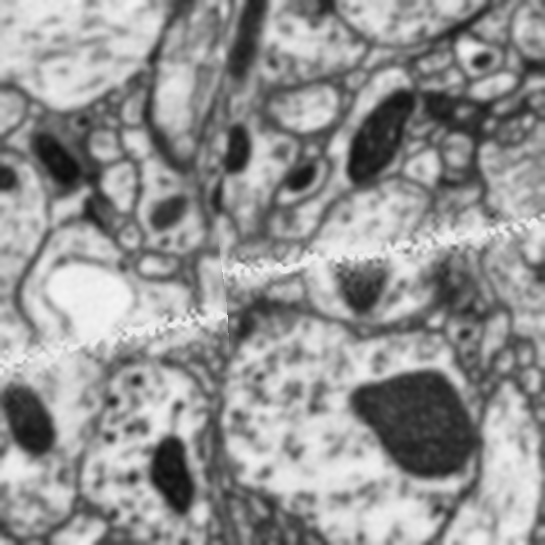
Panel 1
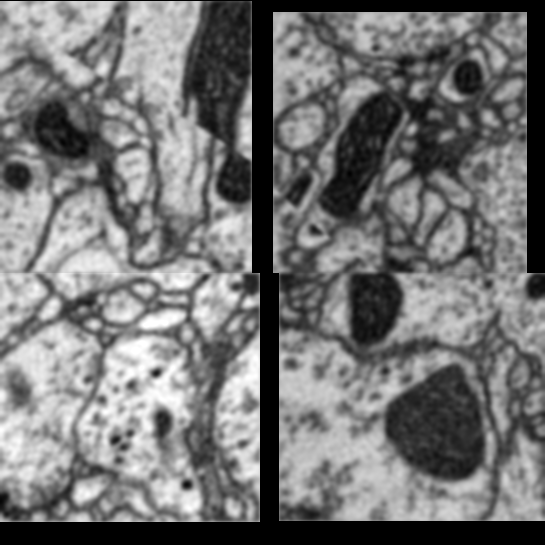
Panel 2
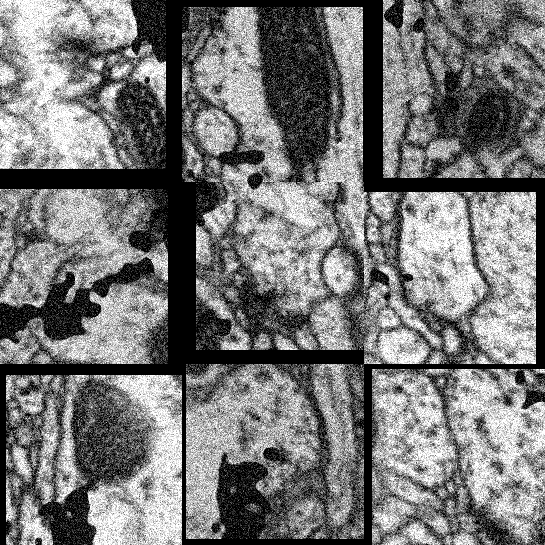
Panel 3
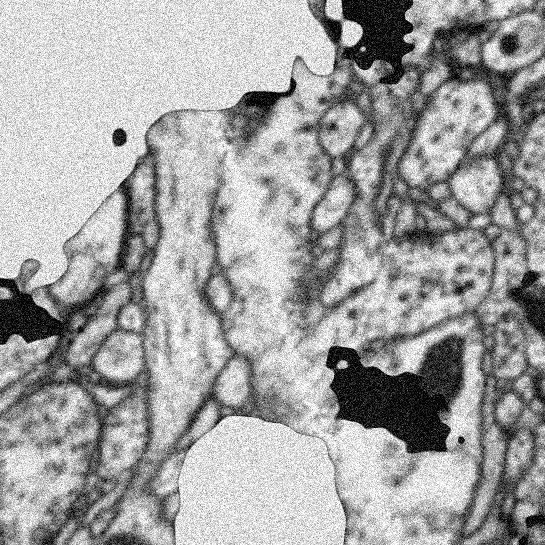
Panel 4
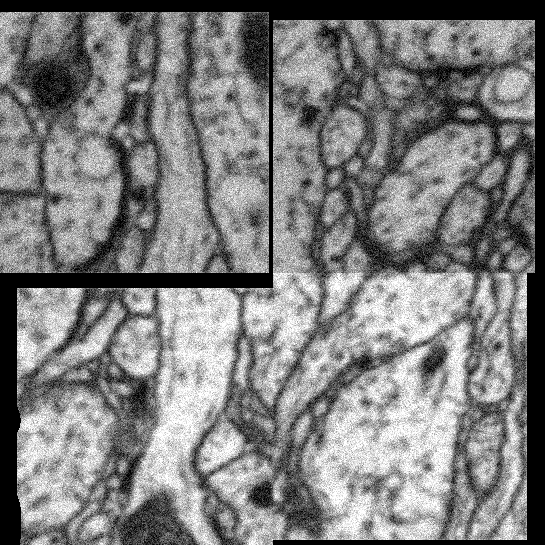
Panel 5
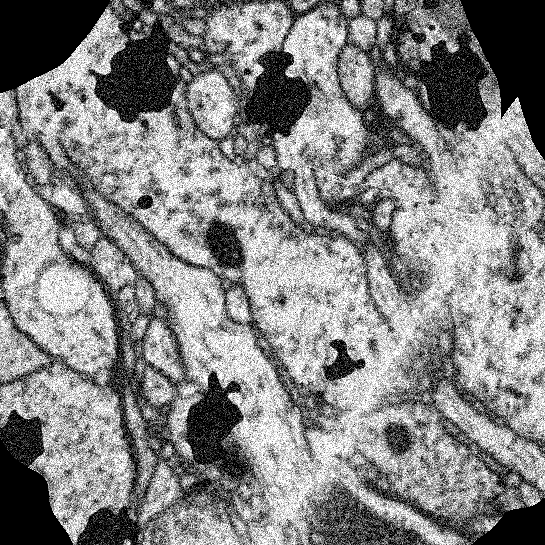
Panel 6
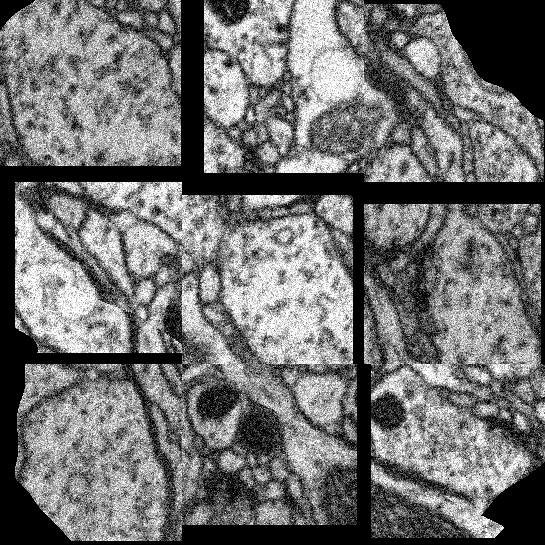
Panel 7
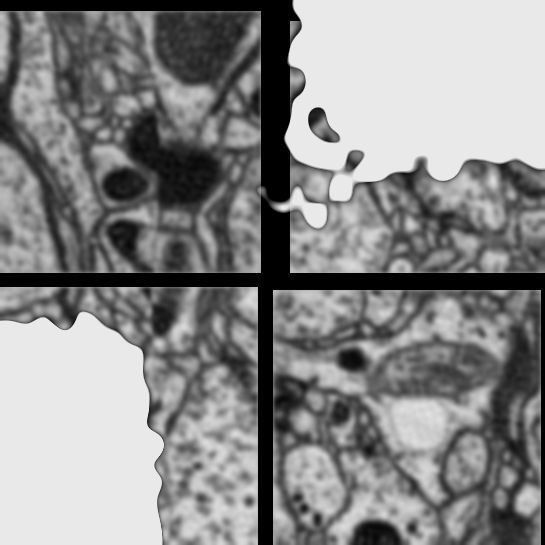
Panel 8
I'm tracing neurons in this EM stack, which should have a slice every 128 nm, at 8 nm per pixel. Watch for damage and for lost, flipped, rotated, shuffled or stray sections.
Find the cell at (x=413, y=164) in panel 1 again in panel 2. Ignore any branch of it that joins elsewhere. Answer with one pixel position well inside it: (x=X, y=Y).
(x=403, y=199)

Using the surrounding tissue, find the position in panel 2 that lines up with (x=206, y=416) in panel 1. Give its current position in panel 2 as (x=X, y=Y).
(x=196, y=387)

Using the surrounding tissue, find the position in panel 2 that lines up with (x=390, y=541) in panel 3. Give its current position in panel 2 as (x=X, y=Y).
(x=155, y=510)

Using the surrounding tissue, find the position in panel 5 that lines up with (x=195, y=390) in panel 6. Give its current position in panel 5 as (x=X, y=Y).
(x=158, y=317)

